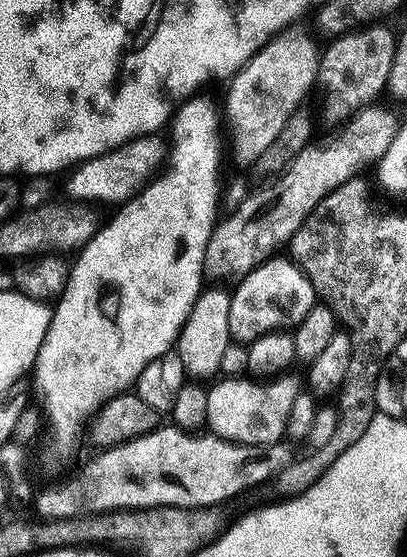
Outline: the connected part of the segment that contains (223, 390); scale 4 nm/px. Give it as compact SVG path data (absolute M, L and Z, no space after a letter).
M283 373L265 381L253 377L222 377L218 381L215 387L211 386L208 390L206 427L213 434L249 447L268 448L283 442L292 405L304 391L303 380L301 383L294 373Z

